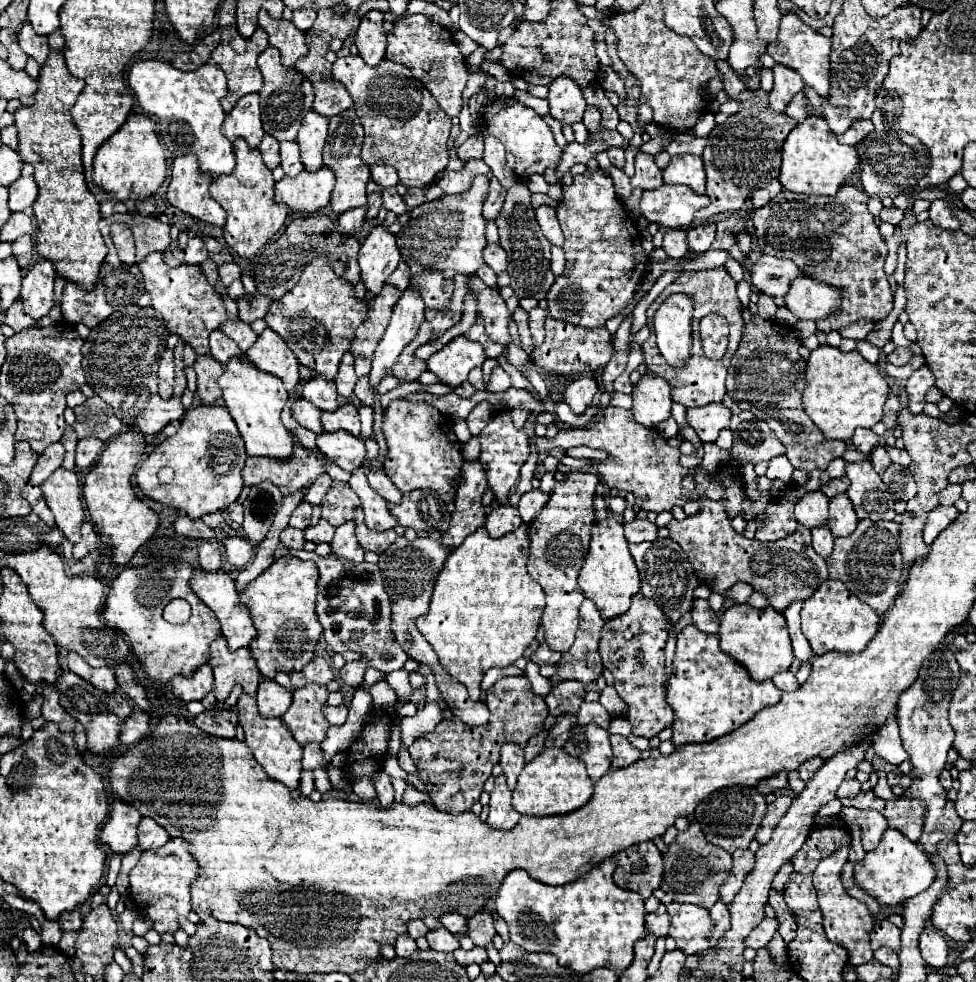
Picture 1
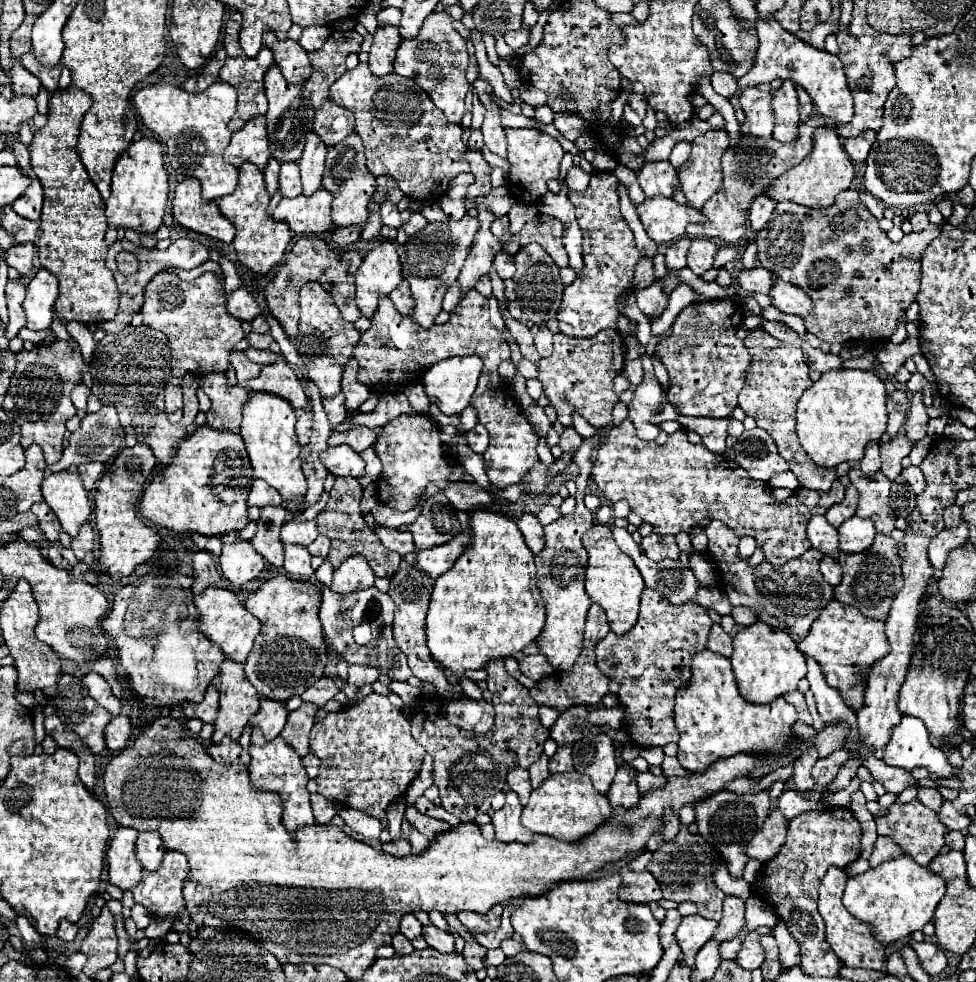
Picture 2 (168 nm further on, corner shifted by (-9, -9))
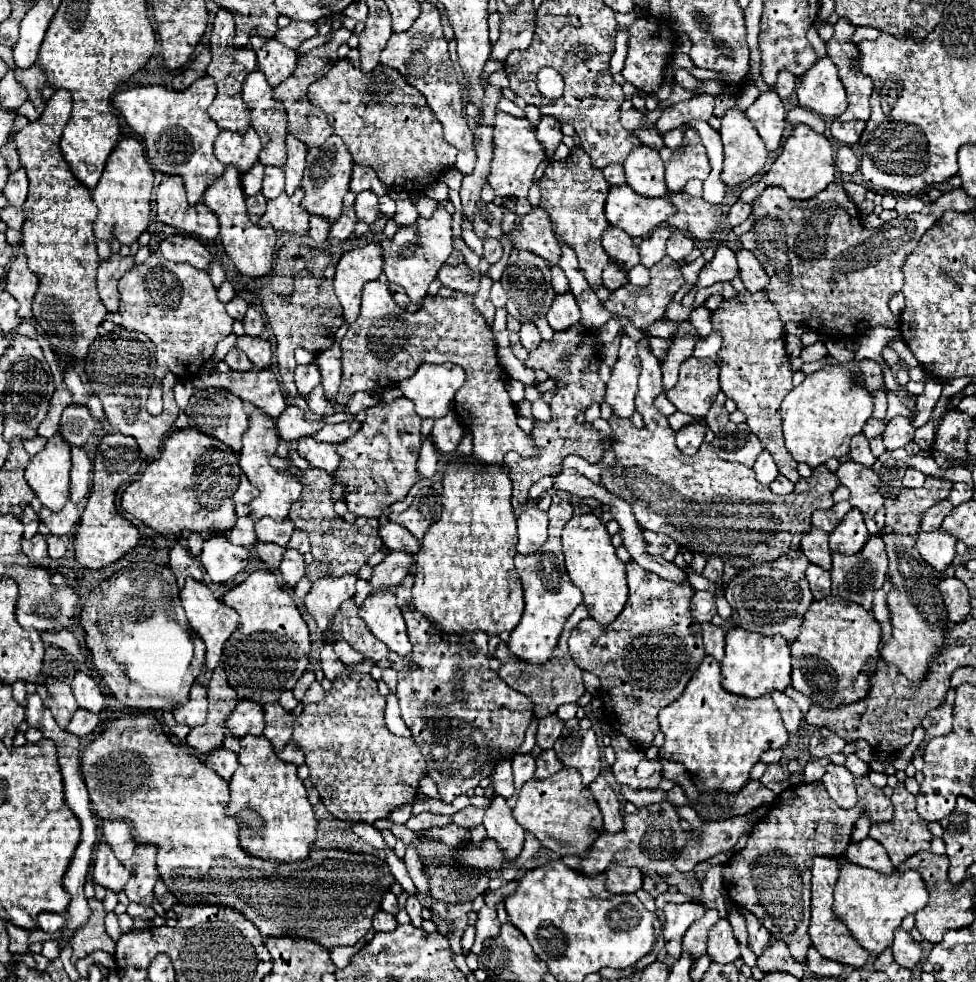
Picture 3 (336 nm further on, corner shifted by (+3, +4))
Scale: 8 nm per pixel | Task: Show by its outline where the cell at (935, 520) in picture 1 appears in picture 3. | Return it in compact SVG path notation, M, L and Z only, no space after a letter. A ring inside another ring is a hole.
M935 529L931 533L919 533L917 535L917 551L921 557L939 573L945 573L955 557L955 539L943 531Z

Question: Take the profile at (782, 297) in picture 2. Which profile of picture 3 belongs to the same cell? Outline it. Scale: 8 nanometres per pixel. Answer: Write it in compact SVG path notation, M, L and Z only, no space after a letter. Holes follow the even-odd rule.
M737 249L735 255L737 255L737 265L741 267L741 281L745 283L747 291L751 293L763 291L769 283L769 277L761 267L761 263L757 261L757 257L745 249Z

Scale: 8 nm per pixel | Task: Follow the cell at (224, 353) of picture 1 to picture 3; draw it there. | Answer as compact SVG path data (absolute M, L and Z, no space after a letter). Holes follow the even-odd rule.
M231 349L225 357L225 363L233 369L233 371L251 371L253 369L253 363L247 359L247 355L239 349Z

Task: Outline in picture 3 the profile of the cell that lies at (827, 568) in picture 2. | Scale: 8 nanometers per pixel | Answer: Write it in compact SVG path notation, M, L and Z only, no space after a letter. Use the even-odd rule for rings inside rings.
M809 565L807 567L807 581L809 581L809 589L811 589L815 601L819 601L821 597L829 597L831 595L829 571L819 569L817 565Z

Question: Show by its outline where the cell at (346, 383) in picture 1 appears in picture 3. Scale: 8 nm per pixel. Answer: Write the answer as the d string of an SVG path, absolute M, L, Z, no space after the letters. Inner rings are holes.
M337 343L317 357L317 369L321 371L321 385L325 387L325 397L329 401L335 399L341 383L341 349Z

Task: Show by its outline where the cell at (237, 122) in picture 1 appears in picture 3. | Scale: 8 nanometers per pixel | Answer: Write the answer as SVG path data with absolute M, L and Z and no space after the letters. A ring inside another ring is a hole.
M253 129L247 133L221 131L215 141L215 155L223 165L233 165L243 175L257 163L261 151L261 141Z

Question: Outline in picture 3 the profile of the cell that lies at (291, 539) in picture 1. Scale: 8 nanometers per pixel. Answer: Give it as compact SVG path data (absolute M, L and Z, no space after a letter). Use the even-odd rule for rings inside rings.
M287 549L285 555L283 555L283 561L281 561L281 577L283 577L283 583L287 587L295 587L297 581L303 577L305 573L305 561L303 561L303 555L301 553L295 553L293 549Z

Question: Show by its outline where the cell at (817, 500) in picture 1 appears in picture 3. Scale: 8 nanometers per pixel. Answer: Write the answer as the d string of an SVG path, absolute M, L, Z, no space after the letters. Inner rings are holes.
M811 529L807 535L801 537L801 551L809 559L809 563L819 565L825 571L831 569L829 537L821 529Z

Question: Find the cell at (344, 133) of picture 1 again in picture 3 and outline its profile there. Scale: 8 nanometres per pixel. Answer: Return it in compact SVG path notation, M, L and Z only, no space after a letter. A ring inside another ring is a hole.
M331 135L321 147L309 149L307 151L307 167L305 175L301 181L301 189L305 191L305 197L301 201L301 207L317 217L325 217L327 221L335 221L341 215L341 201L343 195L349 191L349 181L351 181L351 171L353 171L353 159L341 137Z

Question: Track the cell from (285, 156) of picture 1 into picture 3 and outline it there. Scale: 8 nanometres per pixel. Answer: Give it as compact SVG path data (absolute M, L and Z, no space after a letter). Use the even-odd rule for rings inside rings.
M265 167L263 187L261 187L261 193L265 195L265 199L279 197L283 193L283 185L285 185L283 169L281 167Z

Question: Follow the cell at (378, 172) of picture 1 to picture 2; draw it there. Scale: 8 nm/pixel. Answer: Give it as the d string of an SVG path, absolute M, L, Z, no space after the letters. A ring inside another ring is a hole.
M389 174L377 178L377 190L373 194L373 200L375 202L381 204L385 200L391 200L393 204L397 204L401 198L403 198L403 194L401 194L401 188L397 186L397 180L395 178L389 178Z

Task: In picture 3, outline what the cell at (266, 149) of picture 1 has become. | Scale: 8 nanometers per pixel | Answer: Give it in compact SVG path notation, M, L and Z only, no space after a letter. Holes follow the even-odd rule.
M255 163L253 169L249 169L243 177L241 177L241 187L245 197L257 195L261 191L261 181L263 181L263 165Z

